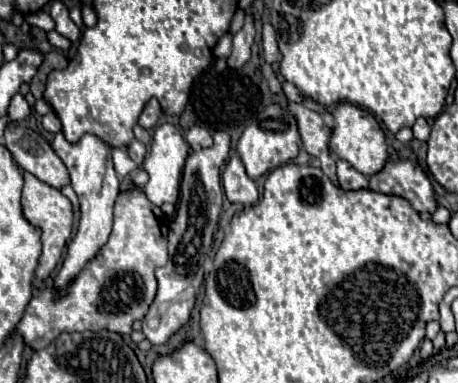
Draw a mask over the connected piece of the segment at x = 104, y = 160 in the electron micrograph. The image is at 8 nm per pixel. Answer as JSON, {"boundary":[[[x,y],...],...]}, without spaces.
{"boundary":[[[56,133],[54,141],[52,141],[52,149],[56,151],[56,155],[68,167],[70,185],[74,187],[74,191],[78,195],[80,211],[82,211],[80,223],[78,223],[78,231],[76,231],[74,239],[70,241],[66,259],[64,259],[56,279],[52,283],[56,293],[64,295],[68,285],[78,277],[78,273],[86,267],[86,263],[96,257],[100,247],[110,237],[110,231],[112,231],[112,207],[114,207],[114,201],[116,201],[116,197],[120,193],[120,181],[118,181],[118,175],[116,175],[116,171],[112,167],[112,155],[110,155],[112,147],[108,147],[96,135],[88,133],[78,143],[68,143],[62,133]]]}

